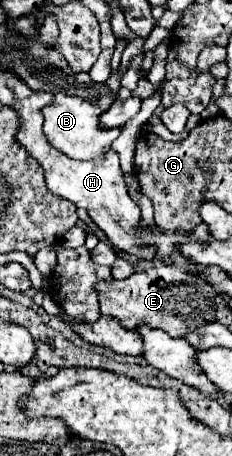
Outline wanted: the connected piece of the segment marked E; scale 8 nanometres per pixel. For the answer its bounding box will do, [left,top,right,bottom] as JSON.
[96,264,216,338]

